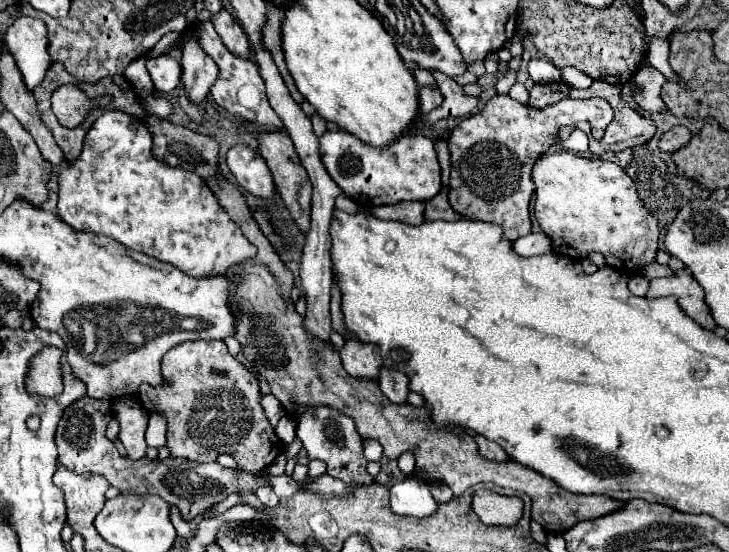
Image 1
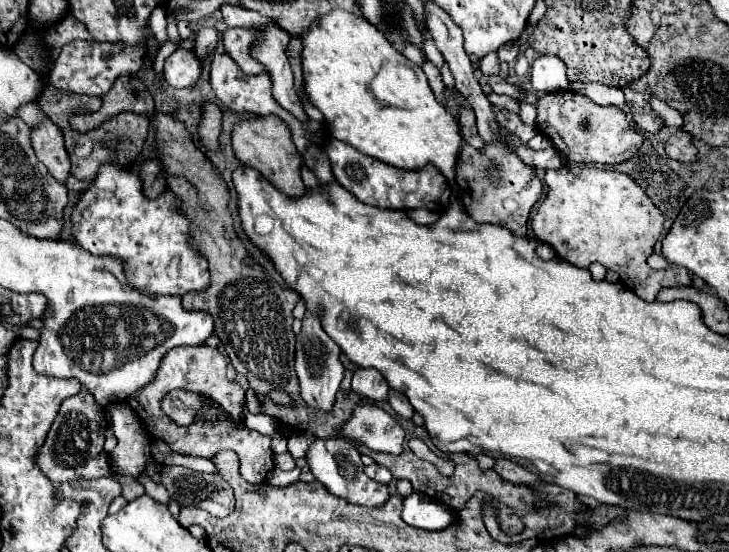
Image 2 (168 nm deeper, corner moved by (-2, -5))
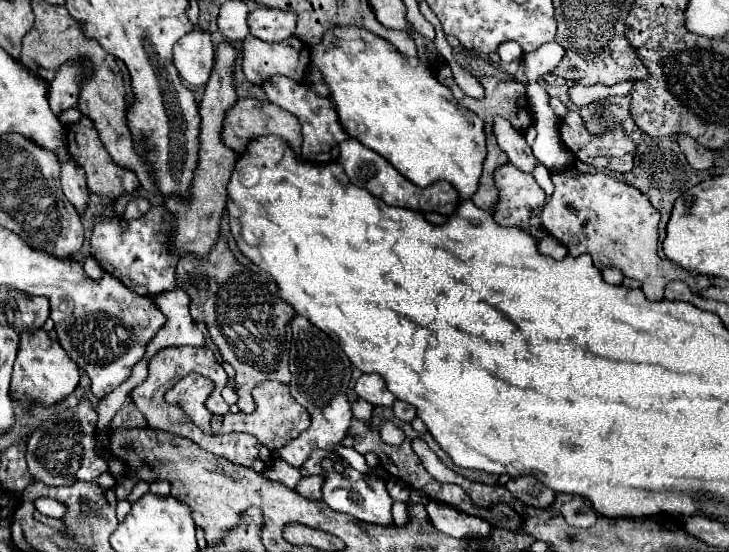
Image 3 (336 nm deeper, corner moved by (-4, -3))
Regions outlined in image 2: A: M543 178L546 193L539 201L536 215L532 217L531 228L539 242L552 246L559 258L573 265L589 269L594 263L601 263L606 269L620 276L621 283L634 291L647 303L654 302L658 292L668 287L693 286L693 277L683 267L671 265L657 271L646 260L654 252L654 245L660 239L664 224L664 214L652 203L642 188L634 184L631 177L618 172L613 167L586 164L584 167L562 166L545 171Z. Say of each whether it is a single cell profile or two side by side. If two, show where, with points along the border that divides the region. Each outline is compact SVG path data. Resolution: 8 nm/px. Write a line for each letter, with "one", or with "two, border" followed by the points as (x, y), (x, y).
A: one

